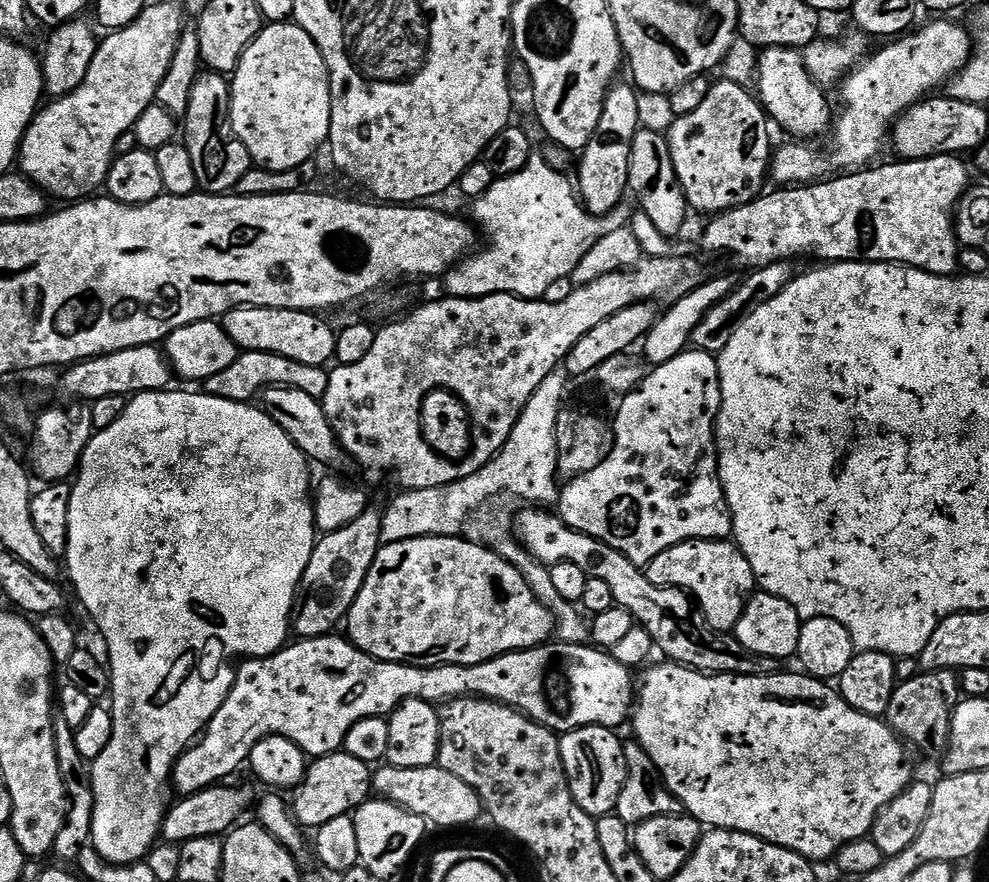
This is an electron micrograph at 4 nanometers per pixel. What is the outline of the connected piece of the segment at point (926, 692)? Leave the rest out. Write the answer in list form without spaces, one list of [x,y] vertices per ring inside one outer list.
[[[938,670],[937,672],[917,671],[917,676],[909,680],[901,679],[890,698],[886,713],[886,723],[905,745],[924,752],[936,752],[947,749],[952,712],[961,699],[960,684],[956,672]]]

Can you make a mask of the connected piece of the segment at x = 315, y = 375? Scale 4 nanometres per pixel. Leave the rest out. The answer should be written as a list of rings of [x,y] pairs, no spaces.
[[[241,351],[236,360],[230,362],[230,366],[226,366],[226,370],[222,370],[222,374],[214,374],[214,378],[203,381],[202,388],[210,396],[248,402],[259,397],[264,389],[273,386],[306,390],[306,394],[323,398],[327,385],[328,372],[324,368],[302,366],[302,362],[294,362],[290,358],[282,358],[278,354]]]

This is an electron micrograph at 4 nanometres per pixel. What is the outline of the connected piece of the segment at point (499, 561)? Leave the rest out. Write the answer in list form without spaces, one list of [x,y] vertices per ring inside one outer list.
[[[423,536],[422,538],[406,538],[402,542],[381,543],[378,554],[366,574],[366,582],[362,582],[362,590],[358,590],[358,598],[354,598],[354,606],[346,617],[347,639],[356,648],[361,648],[367,656],[375,660],[385,660],[391,664],[415,664],[418,668],[436,668],[440,664],[461,664],[474,666],[487,660],[498,658],[507,652],[521,652],[527,648],[539,649],[554,636],[554,621],[552,612],[526,586],[526,578],[518,574],[518,570],[510,562],[506,562],[491,547],[475,544],[464,536]]]

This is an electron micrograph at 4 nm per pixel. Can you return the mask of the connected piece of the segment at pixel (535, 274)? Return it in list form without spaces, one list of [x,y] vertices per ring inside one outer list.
[[[540,154],[533,155],[518,174],[493,179],[492,185],[471,204],[471,219],[479,231],[480,228],[484,231],[489,248],[449,268],[442,280],[448,296],[467,300],[490,294],[539,300],[558,278],[571,277],[594,242],[626,227],[624,220],[612,221],[608,214],[585,215],[586,209],[573,181],[563,172],[550,170]]]

